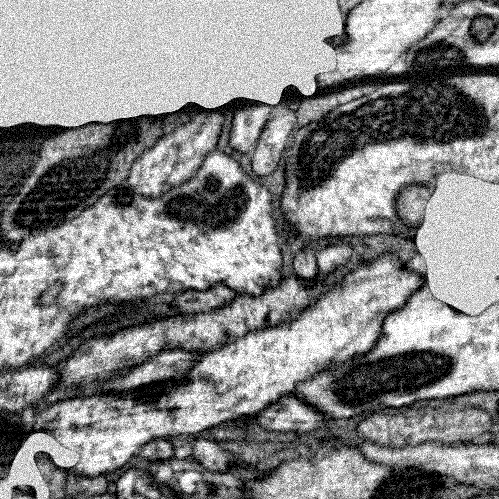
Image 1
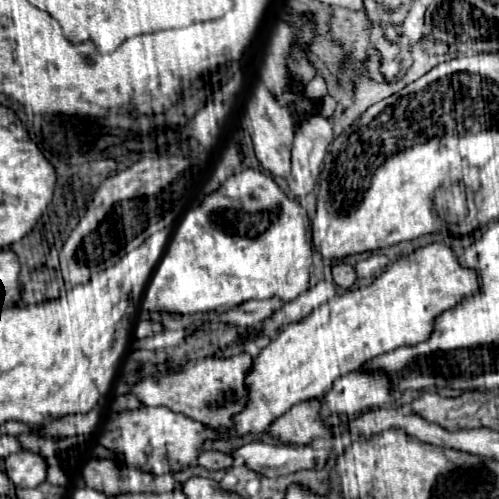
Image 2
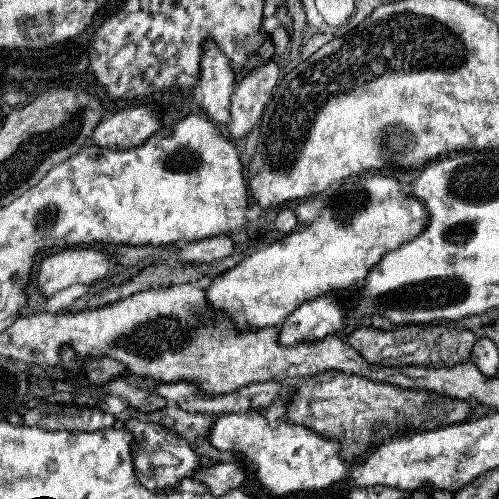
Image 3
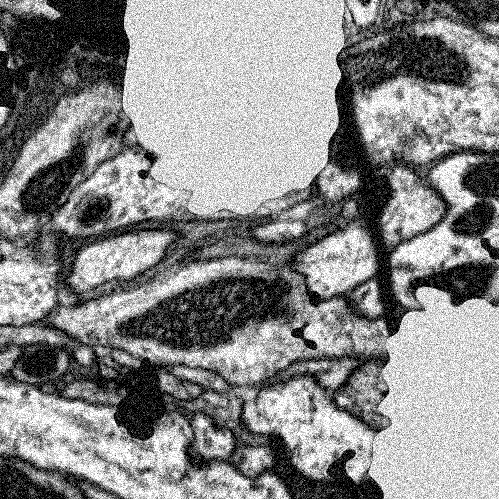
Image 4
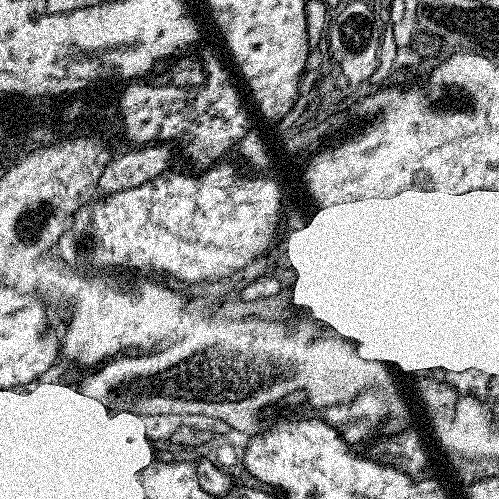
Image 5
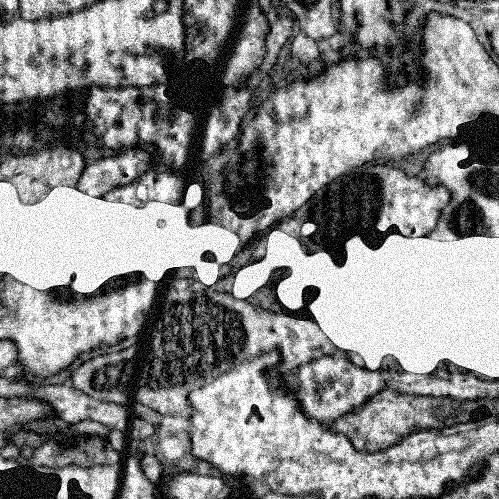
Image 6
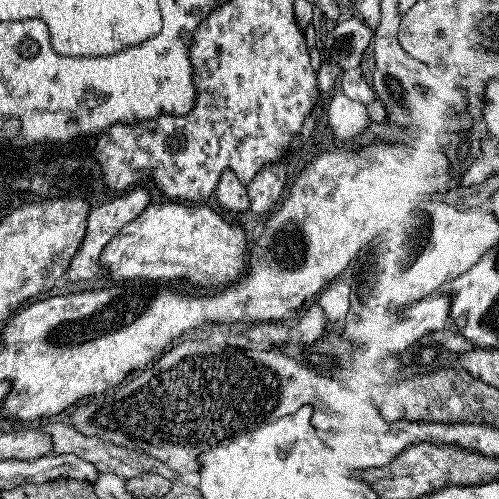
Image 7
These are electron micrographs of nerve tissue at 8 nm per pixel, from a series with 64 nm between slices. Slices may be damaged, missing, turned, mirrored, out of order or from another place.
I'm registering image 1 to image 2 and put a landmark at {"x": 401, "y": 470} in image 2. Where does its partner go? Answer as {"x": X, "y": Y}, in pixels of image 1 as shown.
{"x": 347, "y": 493}

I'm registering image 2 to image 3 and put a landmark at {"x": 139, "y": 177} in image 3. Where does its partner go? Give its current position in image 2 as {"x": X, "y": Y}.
{"x": 201, "y": 237}

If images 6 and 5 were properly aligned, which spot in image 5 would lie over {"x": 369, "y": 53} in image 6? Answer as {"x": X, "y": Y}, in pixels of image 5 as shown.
{"x": 406, "y": 100}

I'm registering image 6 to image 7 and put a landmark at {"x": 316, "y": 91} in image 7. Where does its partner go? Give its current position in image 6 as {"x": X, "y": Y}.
{"x": 276, "y": 35}

